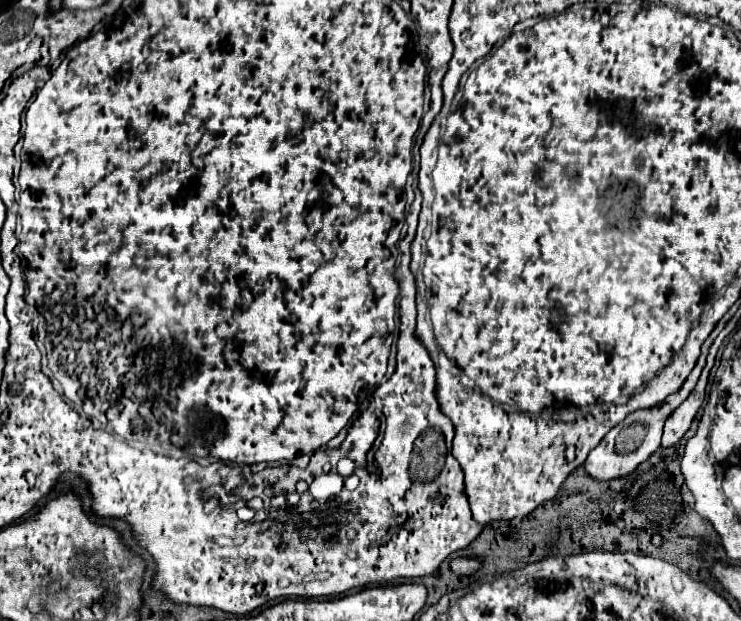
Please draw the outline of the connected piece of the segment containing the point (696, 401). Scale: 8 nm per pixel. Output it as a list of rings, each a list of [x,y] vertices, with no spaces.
[[[705,365],[703,373],[695,385],[695,389],[691,391],[691,395],[673,411],[673,415],[669,415],[669,419],[665,421],[665,429],[663,429],[663,447],[671,447],[675,445],[689,429],[691,421],[695,419],[699,407],[703,405],[703,399],[706,396],[706,388],[709,383],[709,371],[711,367]]]

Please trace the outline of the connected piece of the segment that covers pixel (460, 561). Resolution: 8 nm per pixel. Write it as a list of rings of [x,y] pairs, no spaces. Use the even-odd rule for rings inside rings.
[[[455,557],[455,559],[451,559],[451,569],[457,575],[473,575],[479,567],[481,567],[481,563],[477,559],[471,559],[471,557]]]

